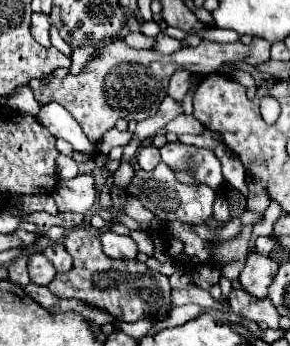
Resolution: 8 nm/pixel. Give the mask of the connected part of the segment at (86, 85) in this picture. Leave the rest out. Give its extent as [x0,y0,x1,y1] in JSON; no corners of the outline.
[32,39,270,147]

